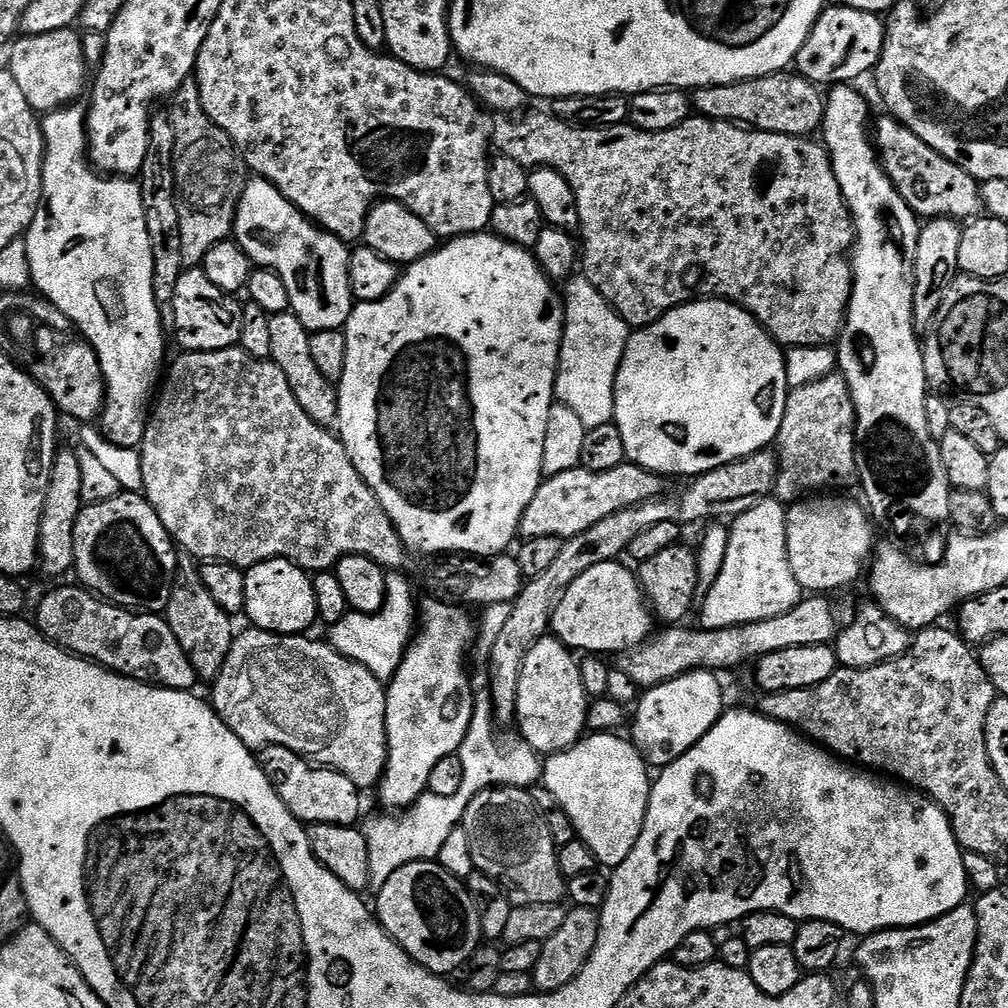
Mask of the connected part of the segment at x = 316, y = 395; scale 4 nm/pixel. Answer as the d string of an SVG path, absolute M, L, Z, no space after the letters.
M292 311L283 312L277 316L269 316L270 326L270 354L271 361L277 364L286 374L286 382L290 382L290 390L294 390L294 398L298 398L298 406L310 414L314 422L325 426L332 426L337 423L338 414L338 388L318 370L313 356L310 354L310 333L302 326L302 322Z

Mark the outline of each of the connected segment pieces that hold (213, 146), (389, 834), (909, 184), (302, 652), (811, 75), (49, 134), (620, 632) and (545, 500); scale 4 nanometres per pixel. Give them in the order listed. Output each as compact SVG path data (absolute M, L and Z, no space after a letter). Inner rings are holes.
M189 78L178 86L178 90L170 97L172 112L170 119L176 131L174 166L176 172L176 205L180 215L182 230L182 262L186 266L196 266L218 242L229 239L233 235L236 223L236 207L244 193L244 187L250 179L250 169L240 153L232 147L232 140L219 126L209 118L202 106L202 98L198 94L195 79Z
M486 688L479 689L473 697L470 727L457 752L463 772L458 794L438 798L438 794L427 791L412 803L411 808L399 814L376 816L368 825L363 825L366 846L370 850L370 885L373 889L386 886L390 874L394 874L394 870L402 870L402 866L410 862L436 860L446 838L452 830L461 827L470 802L478 794L490 787L530 788L541 781L543 763L539 755L522 739L517 739L516 744L500 744L496 731L498 726L492 696Z
M883 119L874 124L874 147L878 159L900 197L912 207L917 217L951 218L957 222L967 222L979 217L982 203L978 181L954 162L942 158L942 154L938 154L930 146L920 144L918 134L911 132L904 124L893 119ZM912 144L920 144L920 156L912 156Z
M255 626L249 629L235 637L229 656L211 685L210 703L226 722L229 733L240 742L253 740L256 746L286 746L286 750L313 765L341 772L361 790L375 789L388 764L385 685L358 662L335 652L331 643L307 640L309 637L304 634L277 636Z
M832 6L825 7L818 18L818 22L806 38L802 50L798 50L794 61L795 71L817 86L835 86L860 82L856 80L862 79L867 72L869 75L876 71L878 62L882 58L885 31L885 21L875 12L863 12L862 10L839 6L833 6L833 8Z
M73 102L66 108L58 108L54 112L47 113L42 120L44 130L44 173L42 174L44 195L34 222L28 227L27 233L23 237L26 246L26 258L32 275L30 284L33 289L37 288L35 291L43 299L49 300L54 306L58 306L58 310L62 310L62 314L66 314L66 318L70 318L73 329L83 339L87 340L89 346L98 354L98 362L102 366L102 374L104 375L105 394L102 431L105 437L111 444L116 444L119 448L139 449L141 442L144 441L150 409L153 407L154 397L157 395L158 385L161 383L162 373L166 368L166 360L164 364L164 332L166 332L166 326L160 321L158 306L154 298L154 254L150 250L150 230L146 230L146 210L142 202L139 183L132 178L101 174L90 163L88 159L88 118L85 109L79 108L80 106L79 103Z
M611 560L586 570L570 582L562 602L552 615L551 635L580 654L623 654L637 648L653 635L654 613L640 587L637 573L624 562Z
M631 462L605 472L591 472L582 467L566 470L566 474L547 477L534 498L530 498L530 506L526 506L526 514L518 529L519 535L524 540L569 540L582 534L582 530L590 530L590 526L602 522L602 518L610 518L610 514L618 514L650 499L663 497L664 484L665 481L655 472L647 472Z

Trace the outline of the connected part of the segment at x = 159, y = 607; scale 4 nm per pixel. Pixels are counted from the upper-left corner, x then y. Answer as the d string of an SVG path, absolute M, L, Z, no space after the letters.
M121 491L108 501L87 504L74 526L74 576L89 592L119 608L160 614L171 600L178 548L158 514L138 492Z

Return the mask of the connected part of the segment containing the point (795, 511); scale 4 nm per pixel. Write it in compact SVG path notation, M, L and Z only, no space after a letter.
M835 495L805 498L787 509L790 569L808 594L833 594L854 583L859 576L861 579L874 552L873 521L865 505L852 500L835 500L832 496Z

